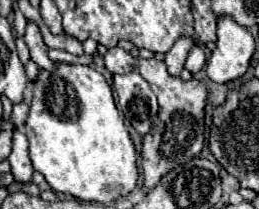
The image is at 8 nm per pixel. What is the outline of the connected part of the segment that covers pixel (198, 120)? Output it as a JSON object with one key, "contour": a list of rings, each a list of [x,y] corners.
{"contour":[[[111,48],[105,56],[105,68],[111,74],[127,74],[127,72],[141,72],[141,76],[149,82],[153,88],[157,100],[159,100],[159,114],[153,120],[153,128],[143,138],[143,182],[147,188],[153,188],[169,168],[175,168],[177,164],[183,164],[185,160],[191,160],[197,156],[203,148],[203,108],[205,108],[205,96],[207,90],[197,80],[183,82],[181,78],[169,76],[165,62],[159,62],[155,58],[143,60],[133,58],[129,52],[121,48]]]}

